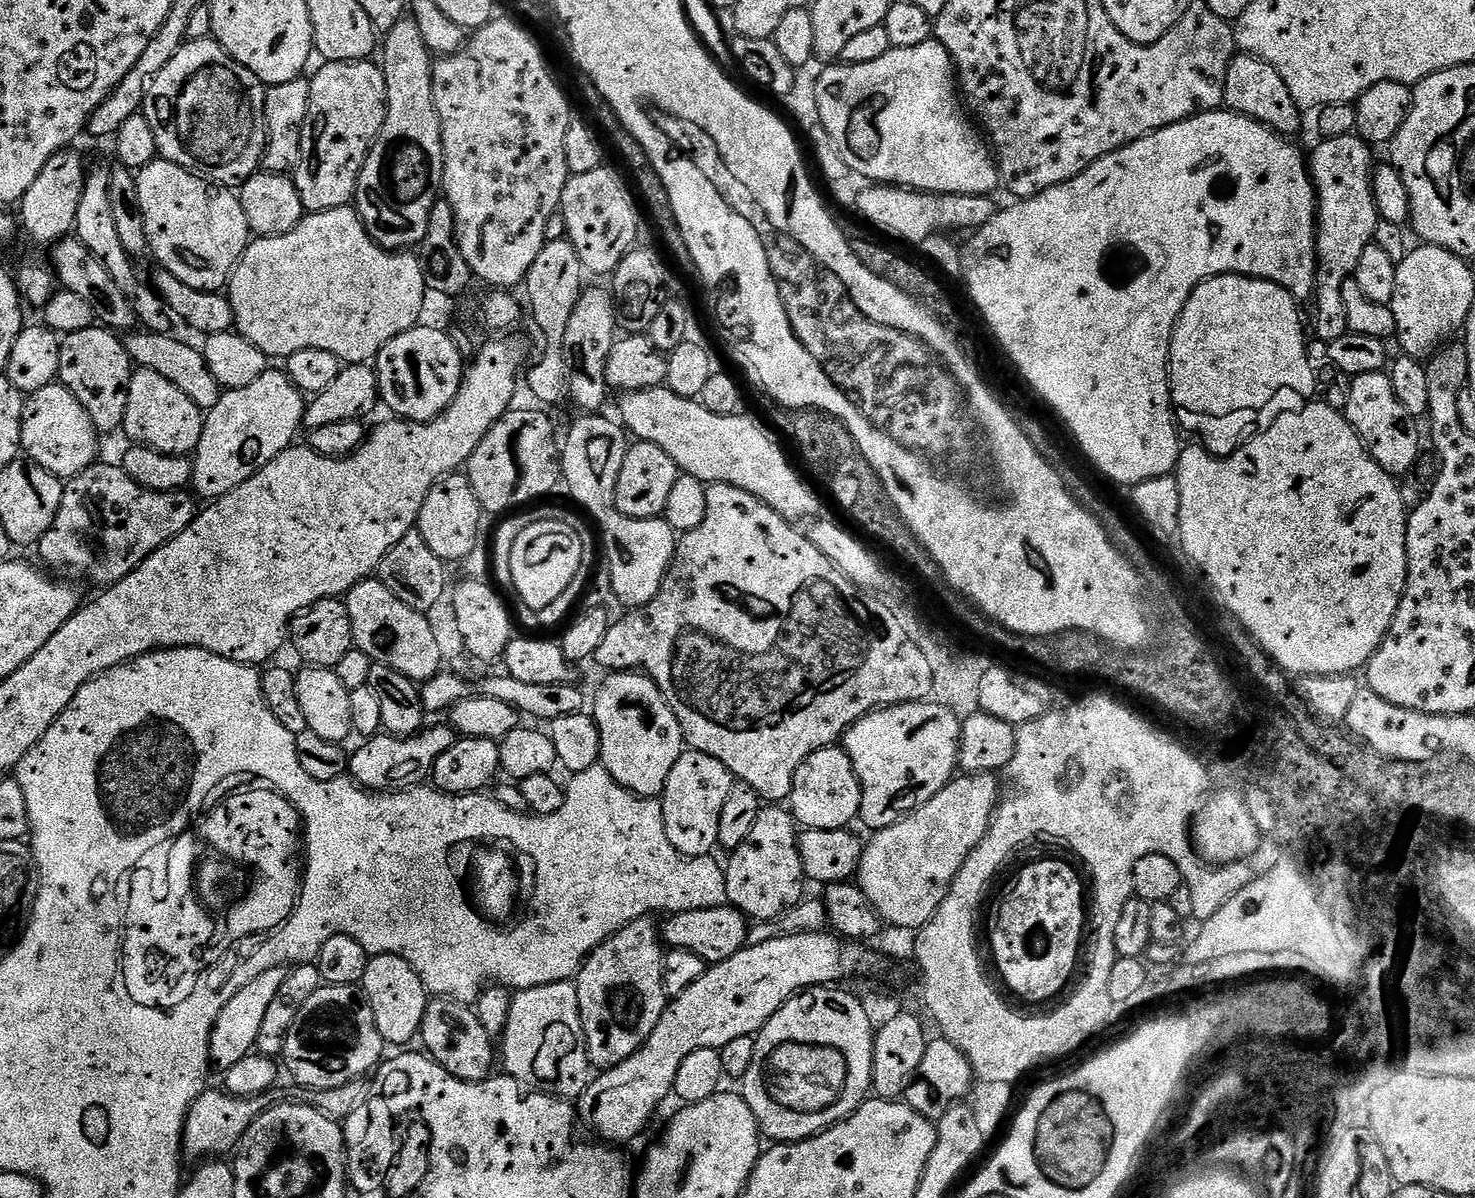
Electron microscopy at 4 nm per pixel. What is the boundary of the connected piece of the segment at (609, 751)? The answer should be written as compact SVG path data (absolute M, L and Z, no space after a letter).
M639 671L613 672L603 678L604 685L596 696L596 712L594 711L594 719L600 731L599 763L635 796L659 797L666 786L666 778L670 778L670 770L674 770L674 762L678 762L678 758L686 750L678 718L674 710L670 710L656 683Z

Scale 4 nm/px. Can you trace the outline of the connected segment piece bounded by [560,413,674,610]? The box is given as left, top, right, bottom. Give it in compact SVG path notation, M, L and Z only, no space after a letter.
M583 413L571 424L560 452L561 477L574 501L584 506L596 521L604 519L598 532L603 543L604 540L608 543L602 548L603 555L604 552L608 555L608 580L612 583L613 594L625 604L625 609L631 610L642 607L658 594L672 561L674 533L663 518L629 520L618 510L618 472L625 461L630 440L621 423L603 416Z

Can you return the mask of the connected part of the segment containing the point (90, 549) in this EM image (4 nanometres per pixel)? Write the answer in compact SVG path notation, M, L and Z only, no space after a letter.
M97 462L65 483L60 509L50 530L46 530L40 539L38 551L41 558L56 572L73 572L76 576L93 580L99 586L111 586L126 578L126 574L133 572L151 552L182 534L186 526L194 523L198 515L195 503L197 501L187 491L150 490L134 482L134 478L124 473L123 467L116 465L115 468L112 464Z

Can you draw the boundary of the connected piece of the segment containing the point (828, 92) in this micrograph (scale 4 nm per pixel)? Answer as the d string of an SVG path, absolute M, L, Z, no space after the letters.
M933 38L922 42L922 46L909 48L892 47L875 62L833 63L825 67L821 76L815 77L814 84L820 124L830 134L838 154L842 154L849 173L857 172L880 186L899 186L945 196L987 196L1001 187L1000 170L989 145L982 139L977 125L964 117L954 65L939 40Z

